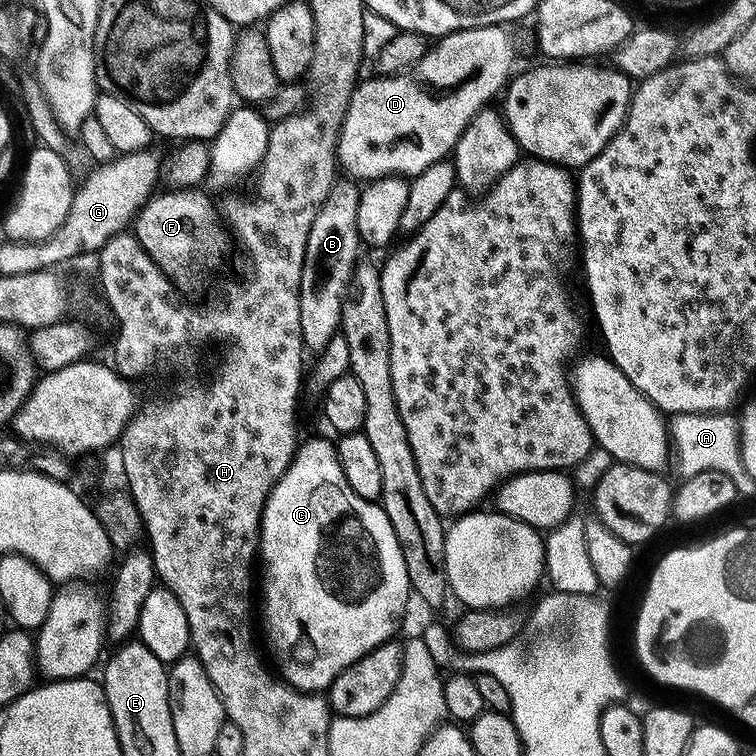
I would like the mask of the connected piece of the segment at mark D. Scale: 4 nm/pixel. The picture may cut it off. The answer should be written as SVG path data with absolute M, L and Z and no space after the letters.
M491 24L439 37L433 43L436 45L433 48L431 45L420 60L420 80L408 76L412 74L384 76L381 80L361 79L352 90L334 147L339 167L345 172L343 175L356 182L381 180L383 176L411 178L422 174L422 170L426 170L426 166L436 160L451 157L467 124L479 111L491 105L495 96L496 100L504 92L513 75L512 59L516 56L516 48L508 32L511 31L507 27Z

